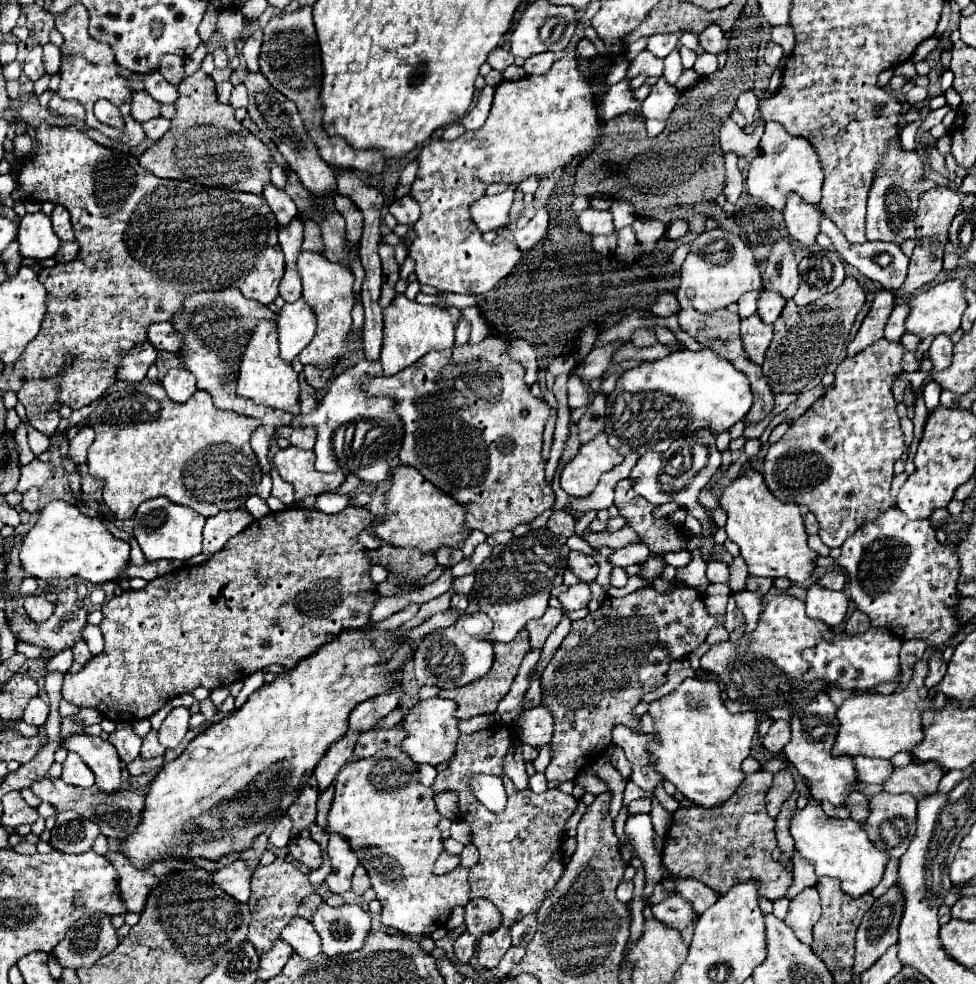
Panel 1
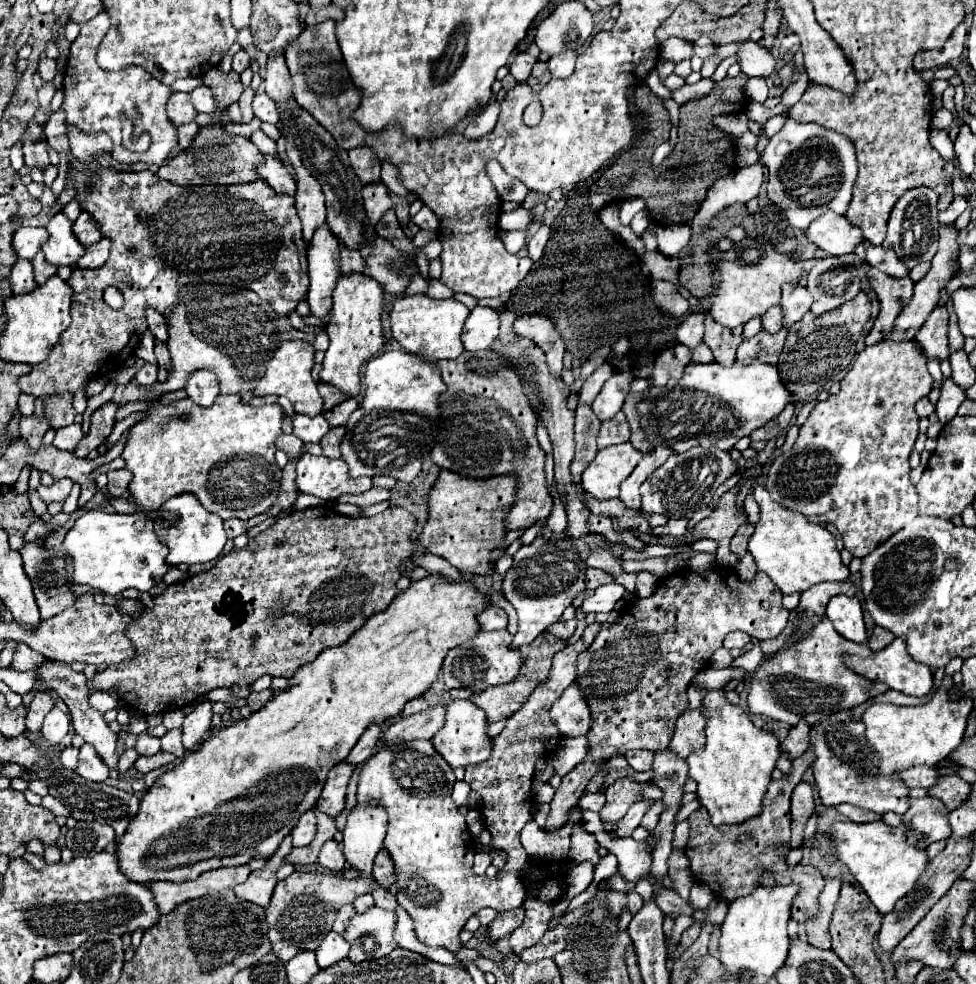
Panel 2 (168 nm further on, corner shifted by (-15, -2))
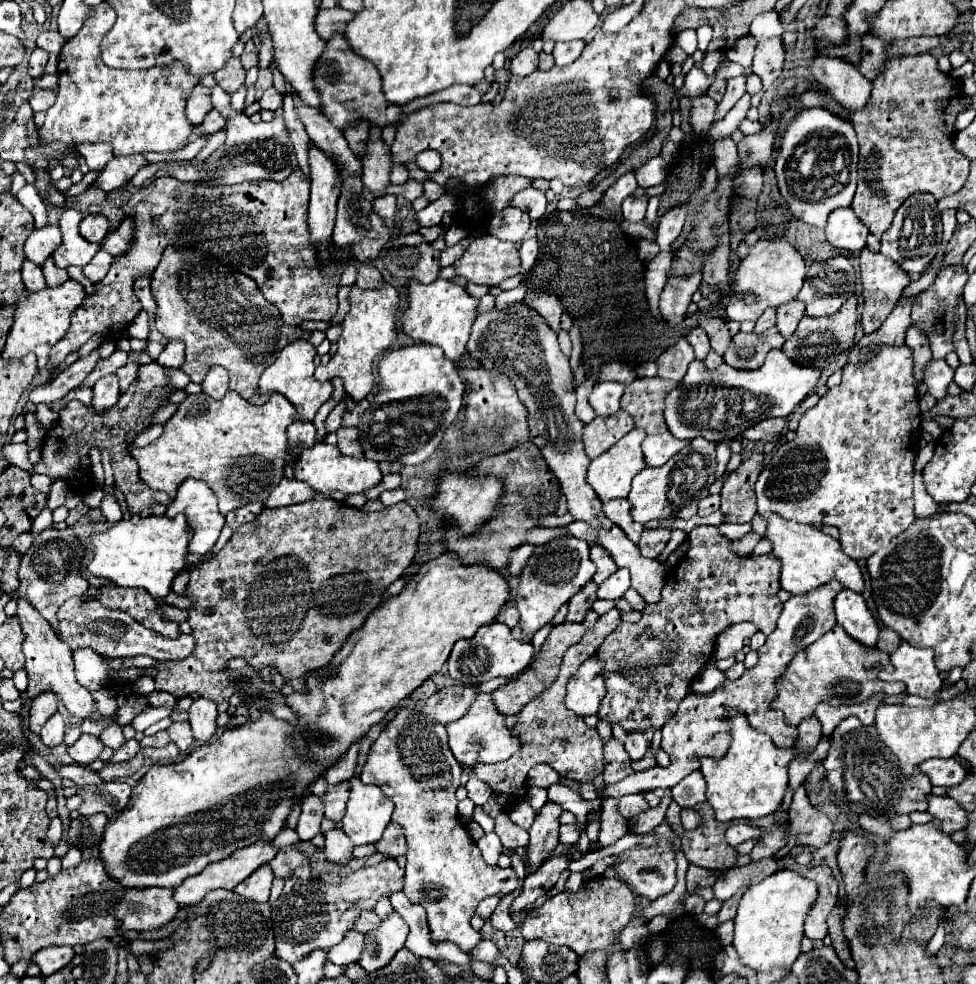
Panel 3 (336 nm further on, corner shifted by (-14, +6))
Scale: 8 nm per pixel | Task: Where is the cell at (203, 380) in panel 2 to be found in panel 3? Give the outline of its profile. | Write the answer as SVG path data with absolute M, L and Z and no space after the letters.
M211 366L211 368L207 370L203 382L201 382L201 388L203 388L203 392L205 392L207 396L219 400L219 398L223 398L225 392L229 390L227 384L229 384L227 372L225 372L221 366Z

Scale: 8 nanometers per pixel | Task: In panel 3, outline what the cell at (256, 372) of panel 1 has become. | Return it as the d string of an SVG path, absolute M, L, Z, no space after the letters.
M293 340L291 344L287 344L277 360L265 368L263 376L259 378L259 392L261 394L271 394L271 392L281 392L297 410L297 420L313 420L315 412L319 410L319 406L329 400L333 386L329 382L317 382L313 372L315 372L315 364L313 364L313 356L315 356L315 346L309 340Z

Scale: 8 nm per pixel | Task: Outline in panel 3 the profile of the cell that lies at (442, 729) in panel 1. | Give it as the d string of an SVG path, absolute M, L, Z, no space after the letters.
M477 694L469 712L445 728L449 734L449 748L459 764L473 766L475 762L501 762L519 750L519 742L511 738L511 732L505 728L505 716L493 706L491 694Z

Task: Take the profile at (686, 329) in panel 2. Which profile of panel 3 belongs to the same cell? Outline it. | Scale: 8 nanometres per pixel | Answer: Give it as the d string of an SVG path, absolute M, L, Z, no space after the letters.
M695 326L695 328L689 330L687 342L695 348L695 358L703 360L707 356L707 352L709 352L709 338L707 338L707 334L705 334L705 330L701 326Z

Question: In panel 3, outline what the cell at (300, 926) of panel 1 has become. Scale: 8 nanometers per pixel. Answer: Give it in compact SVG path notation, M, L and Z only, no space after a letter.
M349 930L337 946L327 950L327 960L339 966L347 966L359 960L361 950L363 950L363 934L357 930Z

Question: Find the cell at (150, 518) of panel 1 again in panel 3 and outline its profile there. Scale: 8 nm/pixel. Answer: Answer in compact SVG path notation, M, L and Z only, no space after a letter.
M191 478L179 486L177 496L167 504L165 516L173 518L178 514L185 514L191 528L191 540L187 546L189 552L209 554L221 534L225 516L217 510L215 494L207 488L207 484Z

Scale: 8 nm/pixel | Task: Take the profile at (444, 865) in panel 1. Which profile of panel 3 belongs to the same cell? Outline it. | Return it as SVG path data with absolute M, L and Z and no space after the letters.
M491 832L491 834L485 834L481 840L477 840L477 848L481 850L483 860L485 860L487 864L495 866L495 864L497 864L497 858L499 858L499 854L501 854L503 844L501 844L499 836Z

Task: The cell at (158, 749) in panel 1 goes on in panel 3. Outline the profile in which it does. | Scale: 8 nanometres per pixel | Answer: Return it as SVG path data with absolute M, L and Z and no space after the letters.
M173 722L167 728L167 734L177 744L177 748L181 752L185 752L193 744L193 736L191 736L191 730L189 730L189 722Z

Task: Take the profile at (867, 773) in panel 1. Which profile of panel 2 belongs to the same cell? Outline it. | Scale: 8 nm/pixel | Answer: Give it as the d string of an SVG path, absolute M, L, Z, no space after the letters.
M914 766L914 768L900 772L900 776L908 788L918 788L918 786L932 788L932 784L936 784L936 780L940 778L938 770L930 768L930 766Z

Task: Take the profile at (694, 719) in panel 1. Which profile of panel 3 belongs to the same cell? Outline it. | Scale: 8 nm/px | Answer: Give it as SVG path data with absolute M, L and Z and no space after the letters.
M735 708L727 710L725 718L731 726L731 744L723 758L703 758L701 772L707 782L707 800L721 822L741 818L763 818L775 812L787 788L787 764L793 758L791 748L779 748L767 734L757 732L745 714Z

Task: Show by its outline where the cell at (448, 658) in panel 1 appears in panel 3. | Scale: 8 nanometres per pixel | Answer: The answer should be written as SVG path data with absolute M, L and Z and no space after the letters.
M493 622L493 624L481 626L473 638L457 640L453 646L453 652L447 660L447 666L449 666L449 674L453 680L457 680L459 684L473 684L475 686L475 684L487 682L497 676L513 678L513 676L521 674L531 664L533 652L535 652L533 644L515 640L511 636L511 630L507 624Z

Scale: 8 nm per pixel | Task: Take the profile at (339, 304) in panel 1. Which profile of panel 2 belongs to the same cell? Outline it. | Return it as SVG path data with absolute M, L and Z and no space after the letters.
M352 274L352 276L340 276L336 290L334 290L334 308L332 318L326 326L326 332L330 336L330 348L326 350L320 382L336 386L340 392L348 396L360 394L360 368L370 360L382 346L384 346L384 334L382 334L382 316L384 310L384 290L376 280Z

